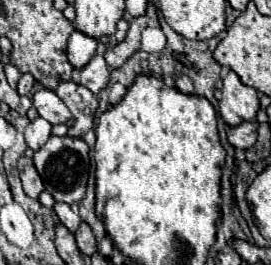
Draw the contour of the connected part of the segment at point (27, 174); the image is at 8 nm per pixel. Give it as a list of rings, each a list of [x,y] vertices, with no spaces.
[[[23,155],[23,157],[19,159],[17,169],[19,169],[21,181],[23,181],[23,189],[25,189],[25,193],[27,193],[29,197],[37,199],[39,193],[43,191],[43,181],[41,181],[41,177],[39,177],[35,165],[33,165],[33,159],[27,157],[27,155]]]

